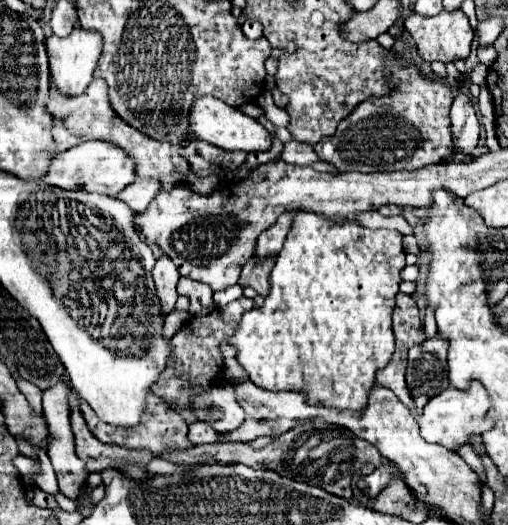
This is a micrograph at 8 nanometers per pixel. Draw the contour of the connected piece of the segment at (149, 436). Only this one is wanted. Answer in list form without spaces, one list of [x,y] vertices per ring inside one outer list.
[[[149,394],[147,396],[149,400],[149,414],[147,418],[135,426],[135,428],[117,428],[117,426],[111,426],[103,420],[99,420],[95,416],[95,412],[87,406],[87,402],[81,402],[81,412],[87,420],[87,426],[89,430],[93,432],[93,436],[97,436],[101,442],[105,444],[113,444],[113,446],[125,446],[129,450],[149,450],[155,458],[159,458],[163,452],[171,452],[171,450],[181,450],[181,448],[191,448],[193,444],[189,442],[187,438],[187,422],[181,418],[181,414],[171,408],[167,402],[163,402],[159,396],[155,394]]]

